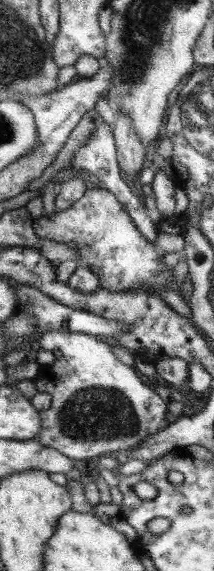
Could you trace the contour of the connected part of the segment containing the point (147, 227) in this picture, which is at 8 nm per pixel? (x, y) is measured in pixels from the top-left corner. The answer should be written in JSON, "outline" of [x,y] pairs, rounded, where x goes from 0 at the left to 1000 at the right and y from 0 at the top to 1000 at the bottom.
{"outline":[[[477,210],[472,217],[439,228],[439,233],[407,243],[397,254],[379,254],[336,273],[322,289],[336,292],[364,292],[364,296],[397,296],[411,303],[430,303],[458,317],[486,322],[486,327],[523,336],[523,342],[575,359],[575,368],[612,380],[626,398],[654,406],[654,412],[692,424],[720,426],[729,422],[729,410],[738,401],[710,392],[673,361],[654,357],[645,345],[617,340],[607,327],[579,320],[579,313],[561,310],[561,294],[547,287],[537,273],[537,250],[514,221],[500,221]]]}

